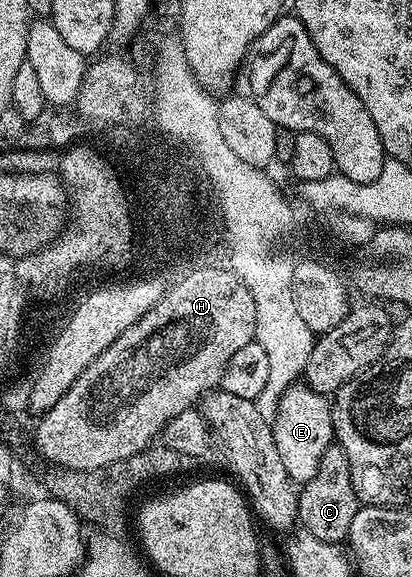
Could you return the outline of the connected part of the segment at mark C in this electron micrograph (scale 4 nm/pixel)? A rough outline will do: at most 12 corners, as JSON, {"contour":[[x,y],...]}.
{"contour":[[321,455],[298,490],[297,521],[334,545],[350,538],[361,502],[349,455]]}

